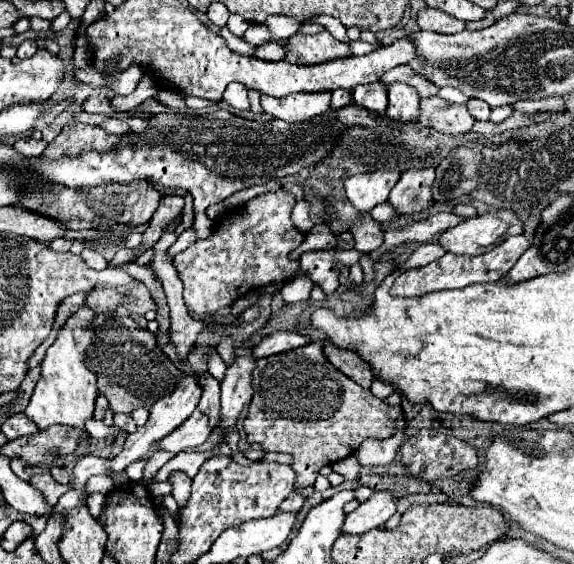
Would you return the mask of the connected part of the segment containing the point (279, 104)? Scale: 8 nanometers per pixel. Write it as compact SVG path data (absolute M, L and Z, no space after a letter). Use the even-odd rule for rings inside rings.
M313 92L313 94L289 94L285 98L273 98L273 96L261 96L261 106L265 114L285 120L285 122L305 122L311 120L325 110L329 110L331 94L329 92Z

